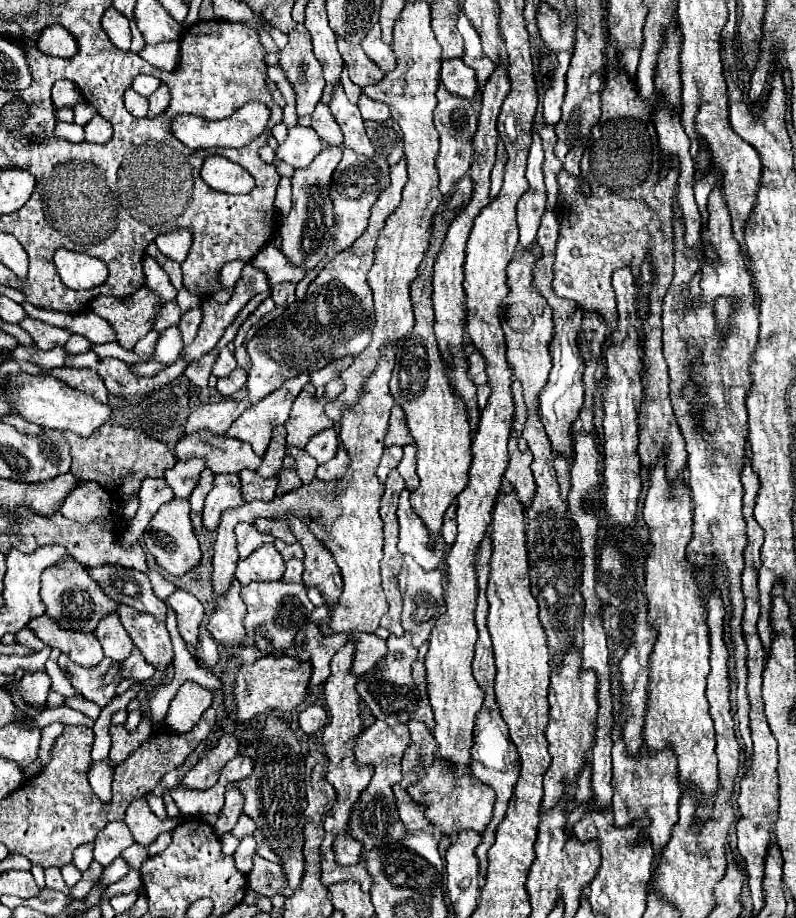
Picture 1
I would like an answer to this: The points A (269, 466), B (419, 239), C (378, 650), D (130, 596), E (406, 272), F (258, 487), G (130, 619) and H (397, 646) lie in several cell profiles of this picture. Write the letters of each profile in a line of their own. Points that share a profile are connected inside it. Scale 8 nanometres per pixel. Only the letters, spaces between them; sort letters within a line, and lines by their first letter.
A
B E
C
D
F
G
H

